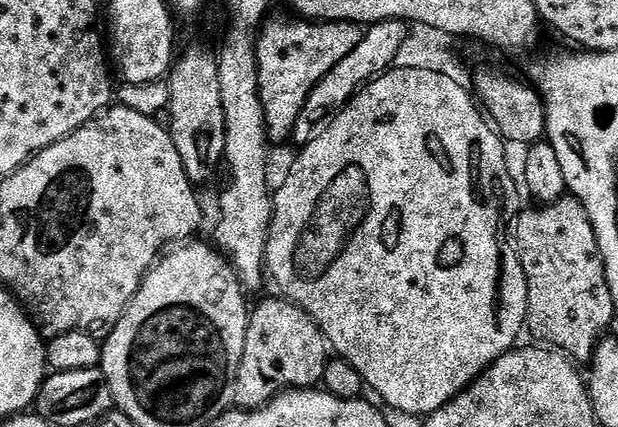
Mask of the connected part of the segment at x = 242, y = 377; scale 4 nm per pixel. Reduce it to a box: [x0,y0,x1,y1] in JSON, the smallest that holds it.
[235,297,330,407]

